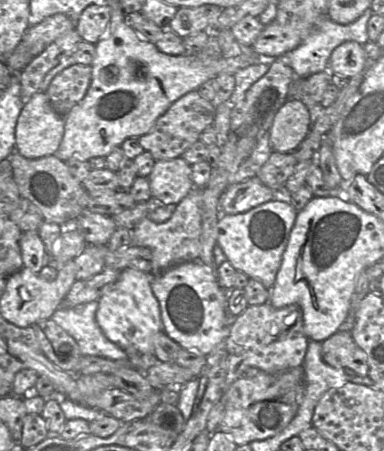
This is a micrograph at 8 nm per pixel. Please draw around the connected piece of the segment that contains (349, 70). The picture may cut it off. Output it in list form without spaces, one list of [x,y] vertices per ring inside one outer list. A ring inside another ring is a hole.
[[[348,41],[333,50],[328,70],[332,74],[351,79],[362,72],[368,63],[364,46],[355,41]]]

